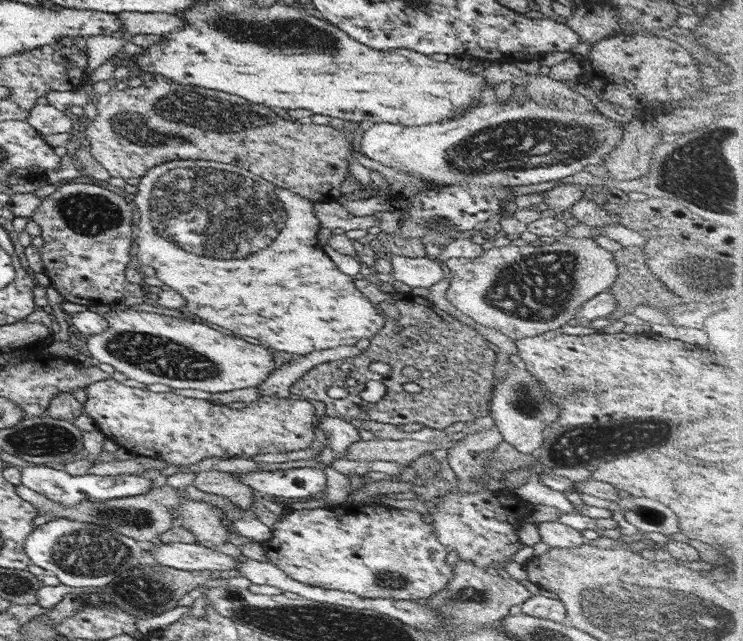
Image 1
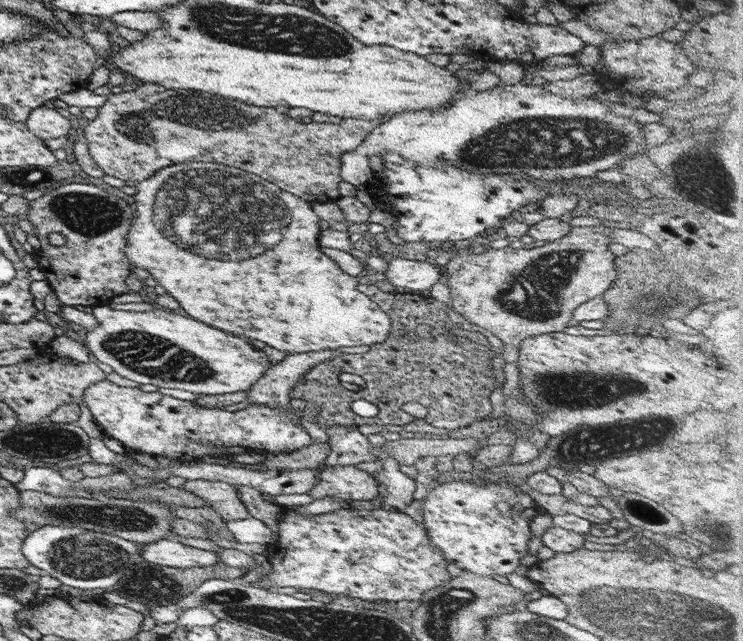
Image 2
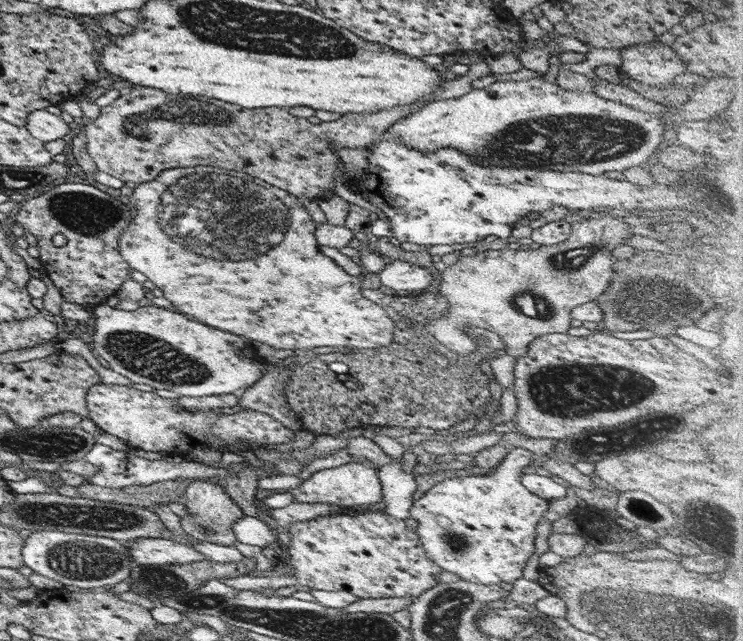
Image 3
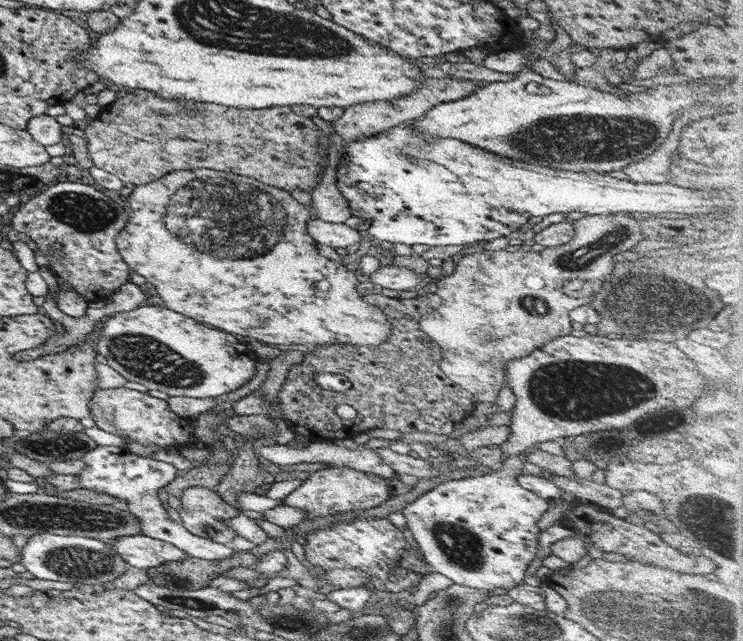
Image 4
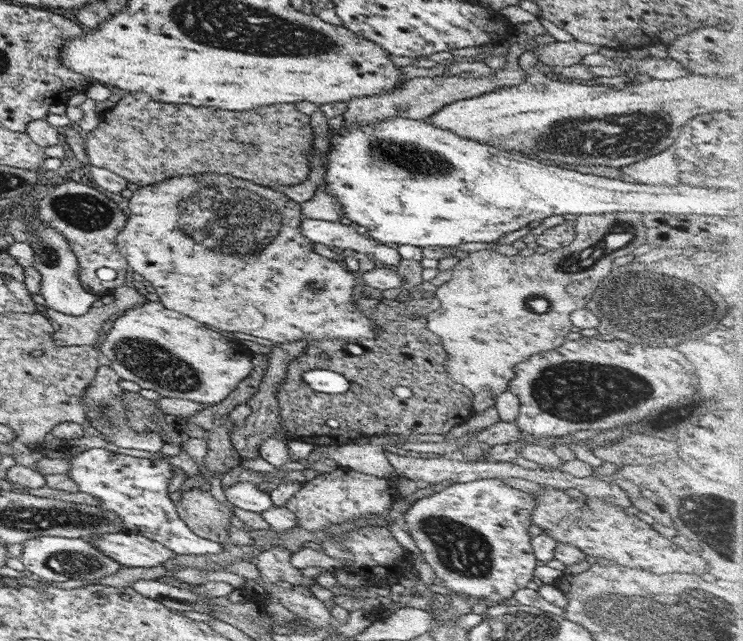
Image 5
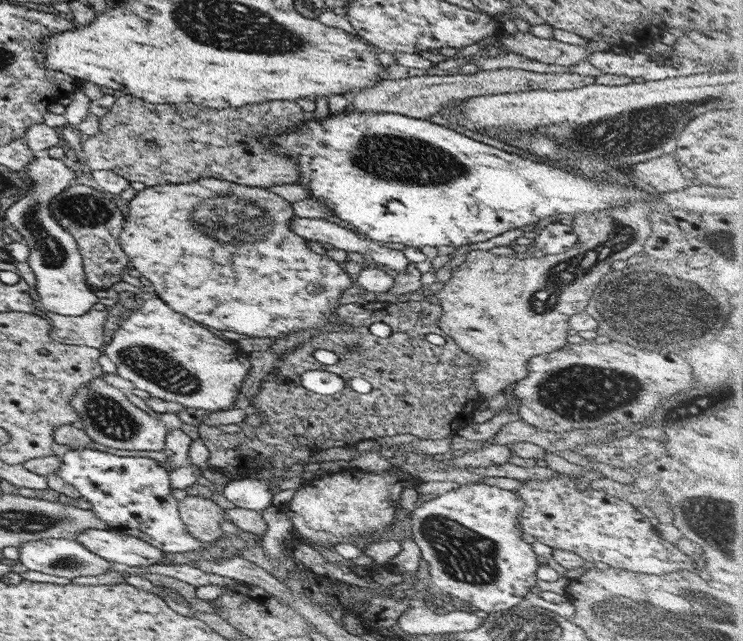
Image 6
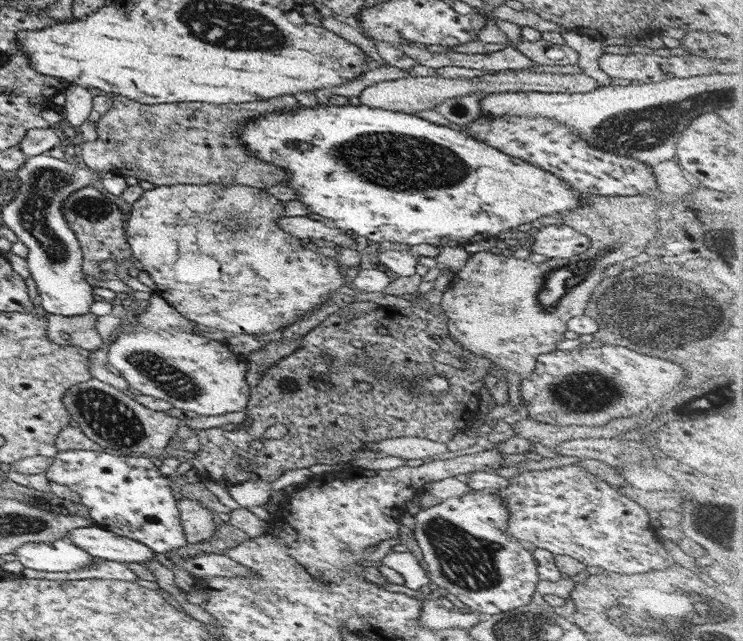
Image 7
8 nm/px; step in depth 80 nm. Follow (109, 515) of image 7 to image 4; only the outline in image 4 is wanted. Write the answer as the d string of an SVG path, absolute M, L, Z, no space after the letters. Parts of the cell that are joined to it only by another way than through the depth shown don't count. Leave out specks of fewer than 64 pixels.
M95 445L95 448L86 452L79 460L84 464L77 474L79 487L118 498L120 501L116 503L132 512L133 518L137 520L141 535L168 542L195 560L207 559L220 564L222 561L233 558L234 551L230 545L191 535L181 524L171 522L168 515L165 514L165 509L161 507L161 503L157 499L157 490L180 474L173 465L154 460L151 457L140 457L137 453L119 451L119 448L115 446L99 445Z

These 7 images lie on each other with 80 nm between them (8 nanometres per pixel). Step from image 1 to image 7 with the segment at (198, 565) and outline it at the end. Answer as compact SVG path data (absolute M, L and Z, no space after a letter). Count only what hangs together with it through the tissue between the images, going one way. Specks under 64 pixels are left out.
M96 525L75 528L66 534L64 539L94 558L121 564L128 562L143 564L155 557L155 553L141 542L117 536Z

